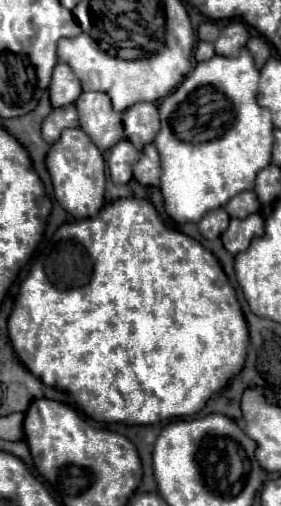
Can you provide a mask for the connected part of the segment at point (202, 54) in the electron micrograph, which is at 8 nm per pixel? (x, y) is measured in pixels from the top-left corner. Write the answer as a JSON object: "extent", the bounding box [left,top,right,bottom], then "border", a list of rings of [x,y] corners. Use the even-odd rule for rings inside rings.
{"extent":[194,42,216,62],"border":[[[198,42],[198,46],[196,46],[196,54],[194,54],[194,58],[198,60],[198,62],[204,62],[204,60],[208,60],[208,58],[212,58],[216,52],[214,52],[214,46],[210,44],[210,42]]]}

